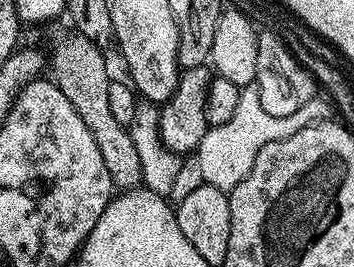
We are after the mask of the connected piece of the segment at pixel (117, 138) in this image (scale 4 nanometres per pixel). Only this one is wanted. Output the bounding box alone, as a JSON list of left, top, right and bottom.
[48,33,142,189]

